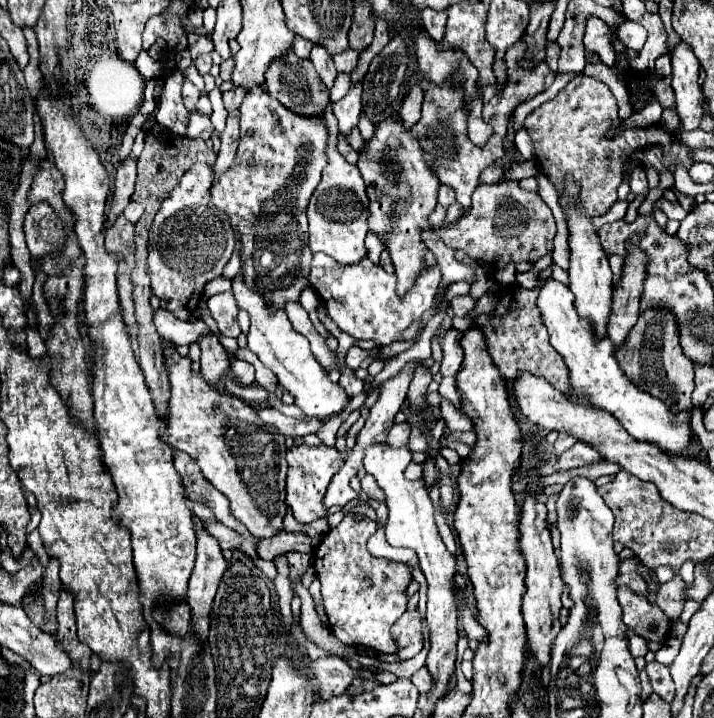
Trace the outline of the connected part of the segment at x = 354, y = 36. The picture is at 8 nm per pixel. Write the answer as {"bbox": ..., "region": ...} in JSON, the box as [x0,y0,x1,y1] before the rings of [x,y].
{"bbox":[349,6,375,52],"region":[[[355,6],[353,24],[349,28],[349,48],[357,52],[365,50],[373,40],[373,28],[375,28],[375,20],[371,18],[367,6]]]}

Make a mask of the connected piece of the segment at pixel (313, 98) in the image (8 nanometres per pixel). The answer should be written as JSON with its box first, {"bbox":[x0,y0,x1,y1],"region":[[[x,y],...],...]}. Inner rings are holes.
{"bbox":[265,50,329,114],"region":[[[287,50],[283,56],[275,58],[269,64],[269,68],[265,72],[265,86],[271,96],[279,98],[279,102],[283,106],[287,106],[289,110],[295,110],[297,114],[323,114],[323,110],[329,102],[329,90],[319,80],[319,74],[315,72],[313,62],[295,56],[293,50]]]}

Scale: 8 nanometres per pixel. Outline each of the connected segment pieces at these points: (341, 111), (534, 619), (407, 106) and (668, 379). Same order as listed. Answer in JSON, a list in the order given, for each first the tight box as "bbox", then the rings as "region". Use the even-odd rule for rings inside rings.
[{"bbox":[333,82,363,134],"region":[[[357,82],[357,84],[351,84],[349,92],[333,104],[333,112],[339,120],[339,130],[343,134],[349,134],[349,130],[353,126],[357,126],[357,120],[359,120],[359,114],[361,114],[361,92],[363,92],[363,82]]]},{"bbox":[519,492,563,668],"region":[[[527,492],[521,506],[521,518],[519,518],[519,552],[525,558],[527,572],[525,572],[525,598],[523,598],[523,618],[527,626],[527,644],[535,660],[541,668],[549,664],[549,652],[553,646],[553,640],[557,638],[561,624],[559,624],[559,610],[561,610],[561,592],[563,592],[563,580],[557,556],[551,546],[551,532],[547,524],[547,508],[537,500],[533,492]]]},{"bbox":[399,84,423,128],"region":[[[413,84],[409,88],[409,94],[399,112],[399,116],[403,118],[403,124],[407,124],[407,128],[411,128],[421,118],[421,104],[423,104],[423,86]]]},{"bbox":[615,310,695,412],"region":[[[647,310],[629,332],[623,348],[615,350],[615,358],[619,362],[619,368],[627,374],[627,378],[631,378],[631,382],[639,390],[649,392],[655,398],[661,398],[675,412],[679,408],[691,410],[691,390],[695,388],[693,362],[683,354],[679,346],[675,318],[663,314],[661,310]]]}]

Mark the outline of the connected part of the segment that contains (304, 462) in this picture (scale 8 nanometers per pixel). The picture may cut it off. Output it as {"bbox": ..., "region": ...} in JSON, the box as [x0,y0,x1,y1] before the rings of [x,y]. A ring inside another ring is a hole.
{"bbox":[287,446,343,524],"region":[[[293,446],[287,450],[287,464],[289,464],[289,472],[287,472],[287,506],[293,510],[293,516],[297,522],[301,524],[309,524],[315,518],[321,518],[325,512],[323,506],[323,494],[333,478],[333,474],[339,470],[339,466],[343,466],[343,460],[339,458],[335,448],[327,448],[327,446],[319,446],[319,448],[311,448],[311,446]]]}

